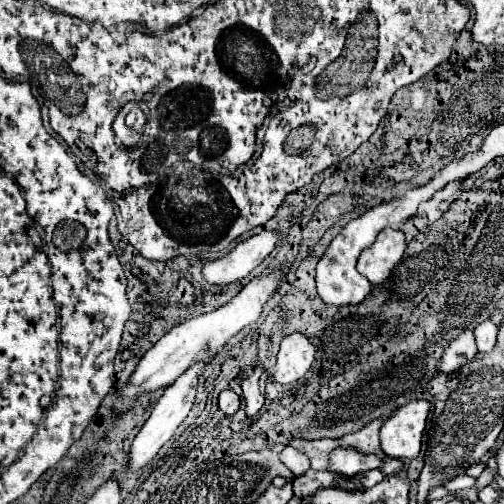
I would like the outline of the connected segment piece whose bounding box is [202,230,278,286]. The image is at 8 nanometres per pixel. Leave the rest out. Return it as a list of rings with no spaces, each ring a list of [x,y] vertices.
[[[262,230],[254,238],[240,242],[232,252],[202,266],[202,276],[208,284],[228,286],[246,278],[272,250],[278,240],[276,232]]]

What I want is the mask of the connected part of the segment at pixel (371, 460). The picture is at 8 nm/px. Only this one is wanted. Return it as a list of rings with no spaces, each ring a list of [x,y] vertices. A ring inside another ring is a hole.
[[[340,446],[334,450],[334,454],[330,454],[330,464],[328,464],[328,472],[336,474],[338,480],[332,482],[334,488],[342,488],[342,490],[362,490],[362,486],[358,482],[354,482],[356,476],[366,474],[368,470],[380,468],[382,458],[374,456],[374,454],[362,454],[358,450],[354,450],[354,446]]]

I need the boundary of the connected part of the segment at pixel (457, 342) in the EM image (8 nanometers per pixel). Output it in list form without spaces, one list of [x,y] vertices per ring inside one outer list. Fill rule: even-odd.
[[[464,330],[458,334],[458,338],[454,338],[448,348],[442,354],[442,362],[440,362],[440,372],[444,374],[452,374],[458,368],[462,368],[464,364],[468,364],[470,360],[474,360],[476,356],[476,342],[474,342],[474,332],[472,330]]]

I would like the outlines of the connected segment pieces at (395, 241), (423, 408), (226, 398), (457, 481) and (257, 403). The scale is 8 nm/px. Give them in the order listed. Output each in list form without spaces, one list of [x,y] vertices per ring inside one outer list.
[[[384,228],[378,232],[374,244],[366,248],[366,252],[358,258],[358,272],[364,274],[372,284],[382,284],[394,266],[402,260],[402,254],[406,250],[404,232],[396,228]]]
[[[426,400],[408,402],[392,412],[380,430],[382,452],[398,460],[416,458],[422,446],[422,432],[426,428],[428,412],[430,402]]]
[[[224,390],[218,398],[218,404],[220,404],[220,410],[226,414],[226,416],[232,416],[238,412],[240,408],[240,396],[234,392],[234,390]]]
[[[464,475],[457,476],[449,480],[447,483],[443,485],[443,487],[447,490],[456,492],[458,490],[463,490],[466,488],[470,488],[475,484],[474,478]]]
[[[256,366],[248,378],[242,382],[244,398],[246,398],[246,414],[254,416],[264,404],[264,388],[266,388],[268,372],[262,366]]]

